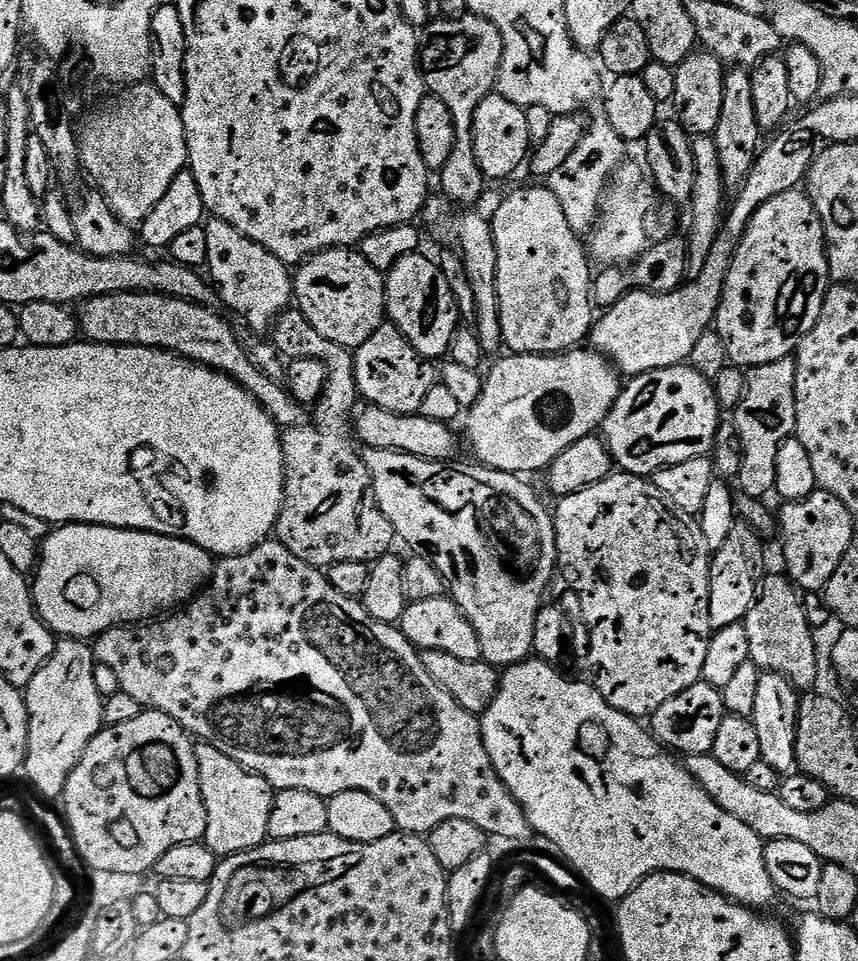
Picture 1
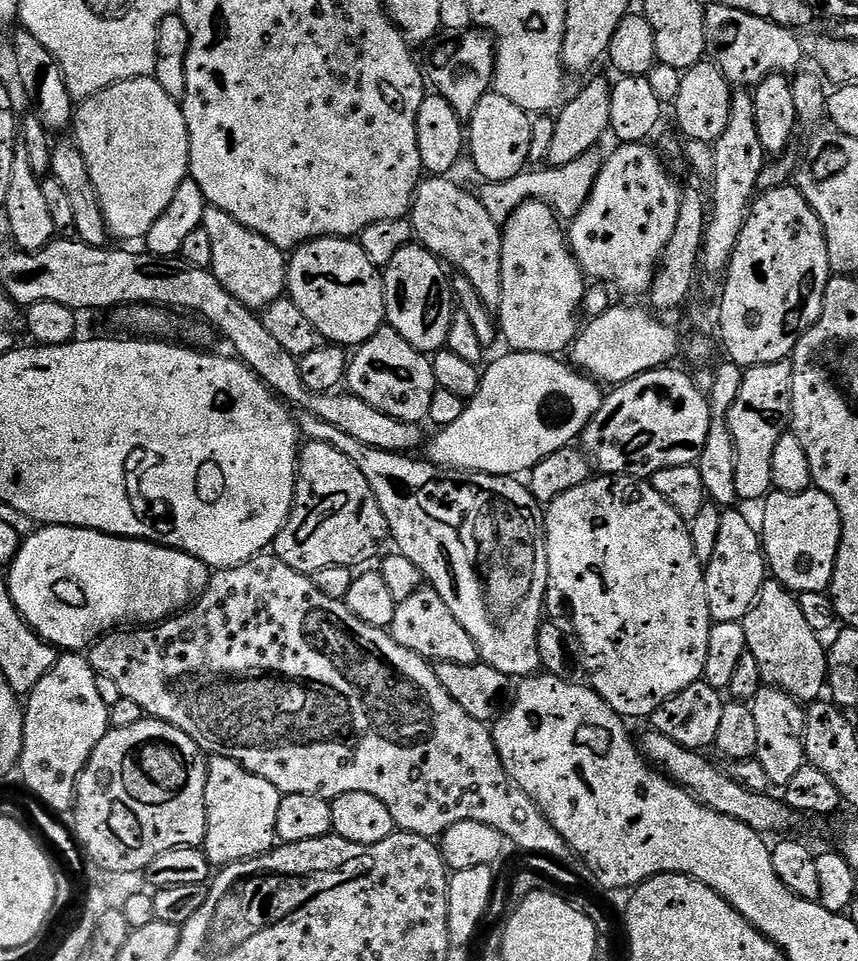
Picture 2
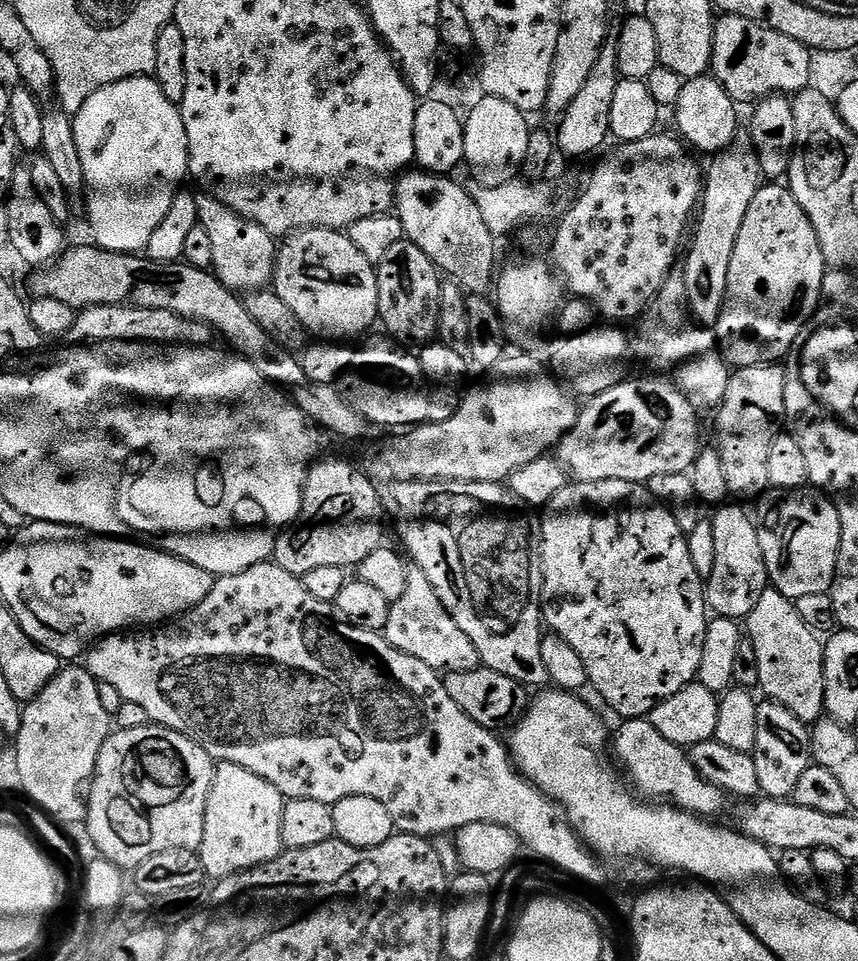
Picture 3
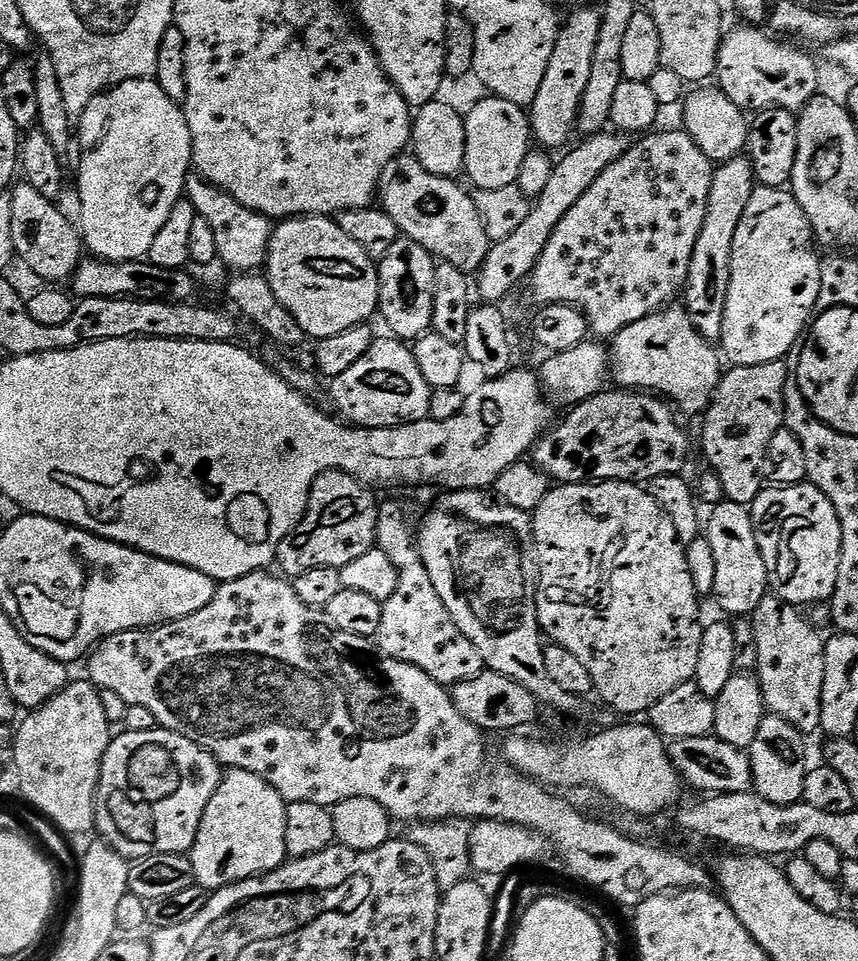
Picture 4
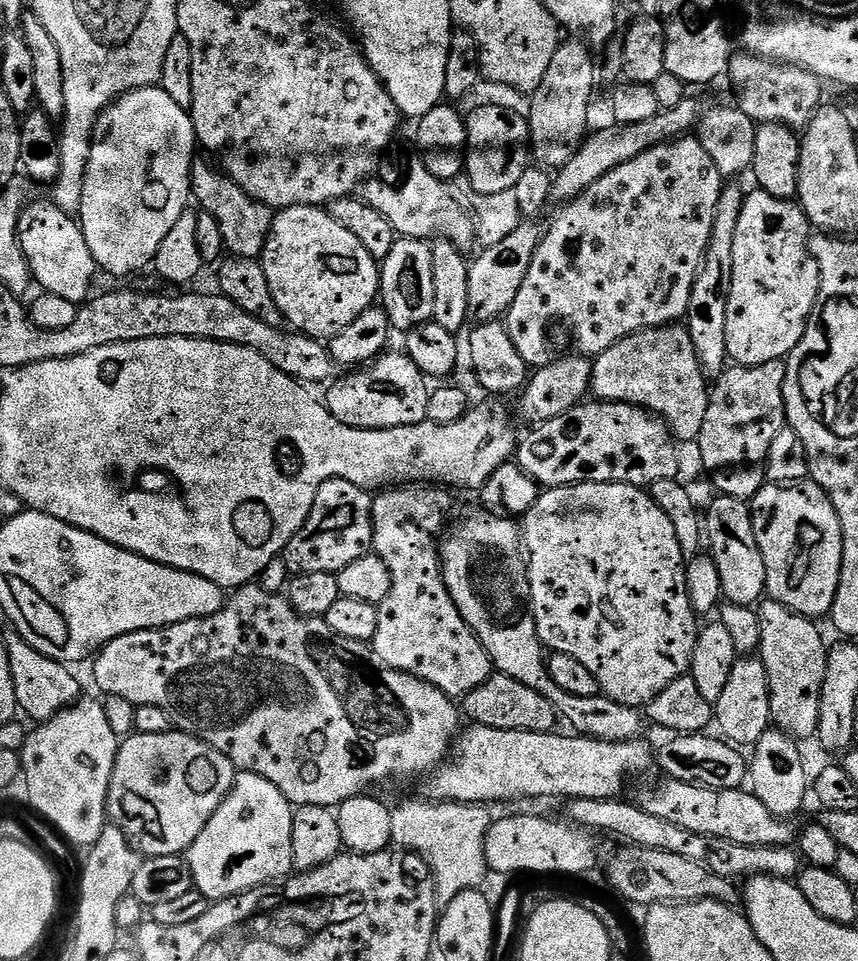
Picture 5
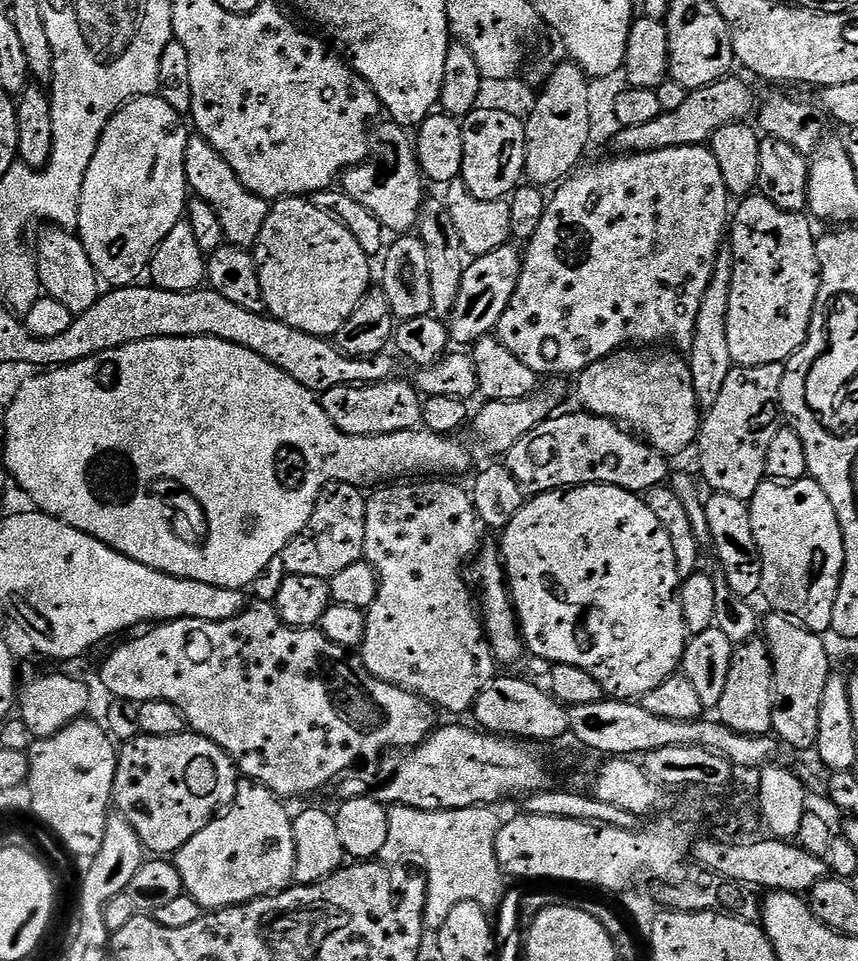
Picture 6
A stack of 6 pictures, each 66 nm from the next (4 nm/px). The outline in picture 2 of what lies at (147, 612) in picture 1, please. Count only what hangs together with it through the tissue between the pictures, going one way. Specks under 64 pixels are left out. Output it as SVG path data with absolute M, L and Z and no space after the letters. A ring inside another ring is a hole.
M50 524L37 527L31 536L23 537L18 554L7 565L6 575L8 578L8 589L14 598L14 606L37 636L43 638L44 643L52 645L57 650L64 652L80 652L91 649L92 645L101 636L113 631L117 626L155 626L184 611L193 603L194 598L198 598L208 589L208 578L210 569L198 558L191 556L189 552L180 552L176 548L168 548L165 544L157 544L151 540L128 539L124 536L112 536L110 533L102 533L96 529L71 528L65 524Z

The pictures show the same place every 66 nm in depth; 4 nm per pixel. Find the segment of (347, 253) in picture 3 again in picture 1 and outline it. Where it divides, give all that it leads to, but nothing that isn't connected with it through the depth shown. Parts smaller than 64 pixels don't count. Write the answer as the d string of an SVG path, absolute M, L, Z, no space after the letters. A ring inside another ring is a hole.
M327 248L309 256L294 272L294 304L299 312L330 342L355 350L386 320L385 277L359 250Z

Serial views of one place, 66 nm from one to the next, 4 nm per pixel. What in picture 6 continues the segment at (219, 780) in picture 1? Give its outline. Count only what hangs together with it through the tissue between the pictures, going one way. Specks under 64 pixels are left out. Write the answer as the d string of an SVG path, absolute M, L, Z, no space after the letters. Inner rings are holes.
M241 779L232 803L174 853L184 891L200 903L201 909L237 908L255 902L259 896L282 892L293 883L296 861L293 817L290 812L288 816L284 804L266 786Z

